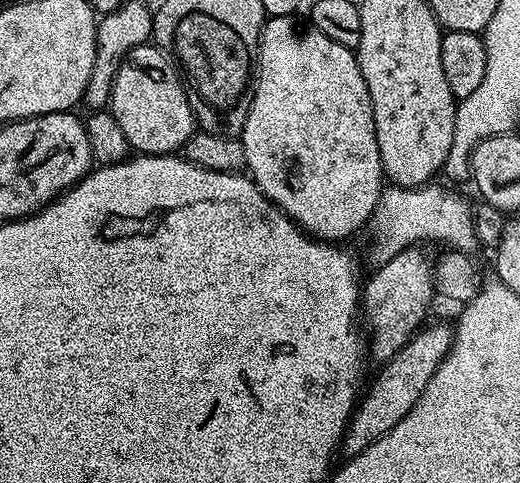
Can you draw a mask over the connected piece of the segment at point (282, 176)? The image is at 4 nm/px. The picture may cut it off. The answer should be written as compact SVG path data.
M271 17L262 26L262 40L258 43L256 58L256 80L252 85L248 115L244 119L244 127L240 134L244 147L244 159L249 176L264 191L264 195L277 209L282 209L296 222L302 232L311 238L327 243L342 243L345 237L350 237L358 228L365 226L372 214L376 203L380 199L384 188L384 174L380 147L376 143L376 123L372 111L372 99L368 95L368 83L364 83L364 75L360 75L360 67L355 50L340 47L340 43L332 43L328 35L316 31L316 27L309 23L301 25L294 17Z

